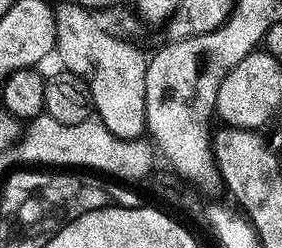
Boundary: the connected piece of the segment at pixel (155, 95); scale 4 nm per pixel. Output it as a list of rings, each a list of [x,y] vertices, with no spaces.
[[[226,20],[212,32],[167,43],[166,48],[158,49],[147,61],[144,103],[147,135],[155,151],[168,159],[167,167],[205,193],[219,189],[222,184],[216,157],[212,154],[212,120],[216,116],[218,86],[222,86],[222,78],[226,78],[242,58],[257,51],[263,38],[258,28],[236,26]]]

